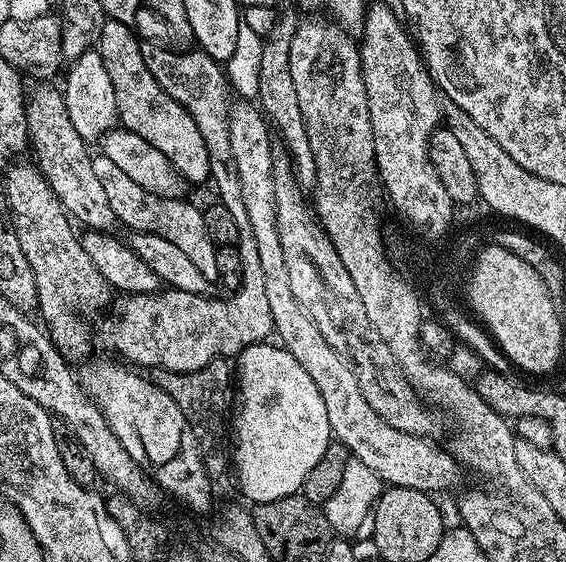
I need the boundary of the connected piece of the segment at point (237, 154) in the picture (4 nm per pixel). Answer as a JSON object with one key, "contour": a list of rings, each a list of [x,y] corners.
{"contour":[[[253,102],[234,103],[229,109],[229,129],[231,130],[231,158],[235,158],[235,170],[239,174],[239,195],[241,197],[241,206],[243,209],[243,220],[247,225],[247,232],[253,235],[253,248],[255,259],[259,266],[263,266],[263,279],[265,289],[267,290],[267,302],[271,305],[271,318],[273,319],[273,332],[279,341],[280,347],[286,348],[307,370],[307,375],[311,377],[311,382],[315,382],[319,395],[323,398],[323,406],[327,406],[327,422],[332,439],[339,444],[345,444],[349,447],[350,457],[363,466],[371,466],[371,470],[386,485],[395,488],[410,488],[420,492],[438,494],[445,492],[448,488],[453,488],[461,480],[462,465],[457,463],[457,459],[450,455],[444,448],[436,448],[424,436],[412,436],[403,434],[403,430],[395,430],[395,426],[387,426],[375,410],[371,410],[371,405],[367,398],[363,398],[363,390],[359,390],[359,382],[355,382],[355,374],[351,366],[343,359],[338,352],[319,334],[319,326],[307,314],[305,307],[295,298],[291,290],[291,274],[287,274],[287,261],[283,259],[283,245],[279,242],[279,230],[277,229],[277,214],[275,212],[275,182],[273,181],[273,158],[275,149],[273,149],[274,137],[271,135],[270,125],[267,123],[260,107]]]}

